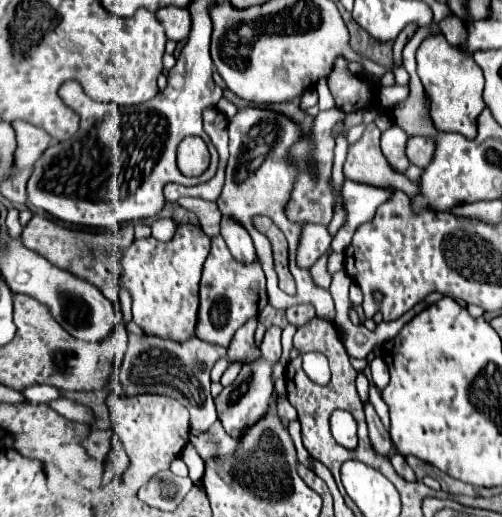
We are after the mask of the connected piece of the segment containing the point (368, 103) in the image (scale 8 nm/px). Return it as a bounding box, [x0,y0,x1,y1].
[328,57,380,113]

